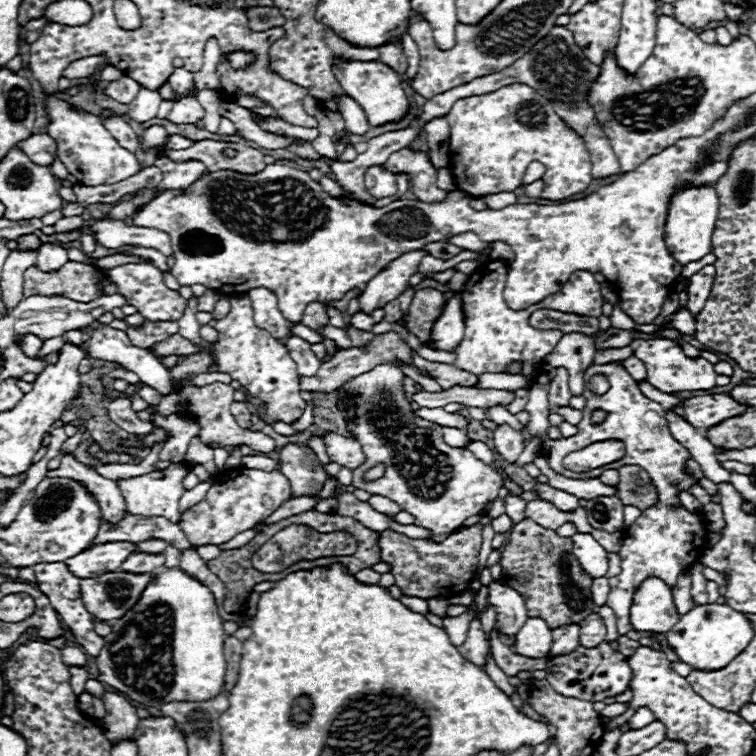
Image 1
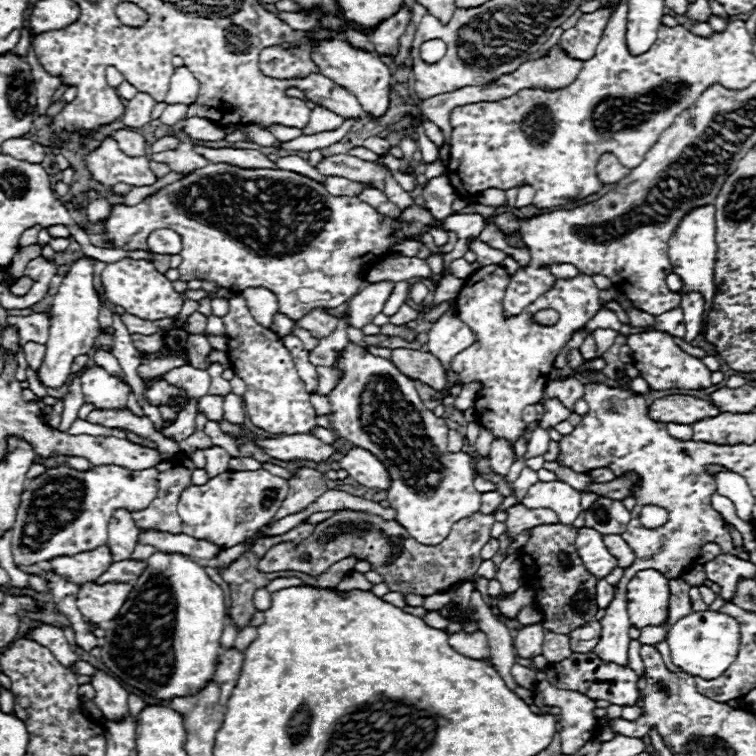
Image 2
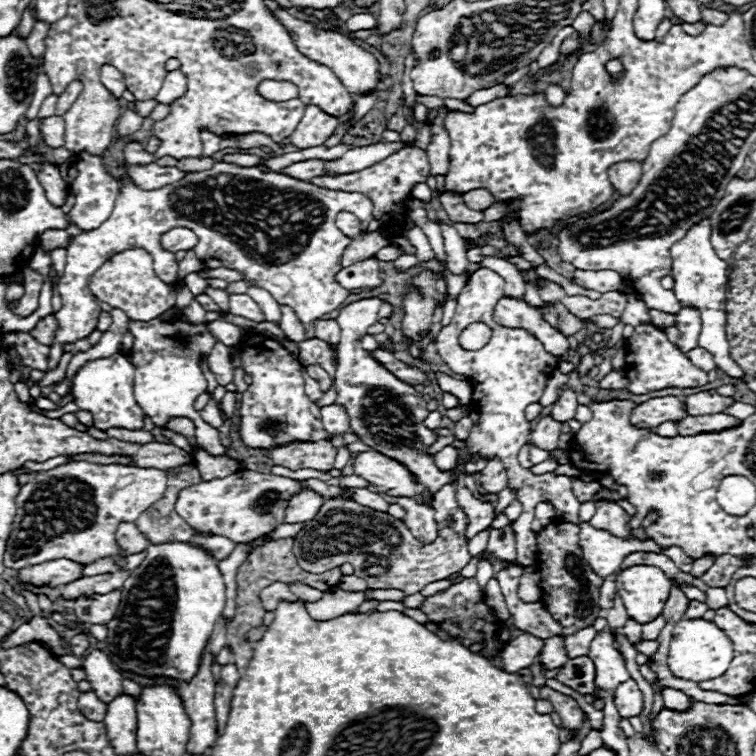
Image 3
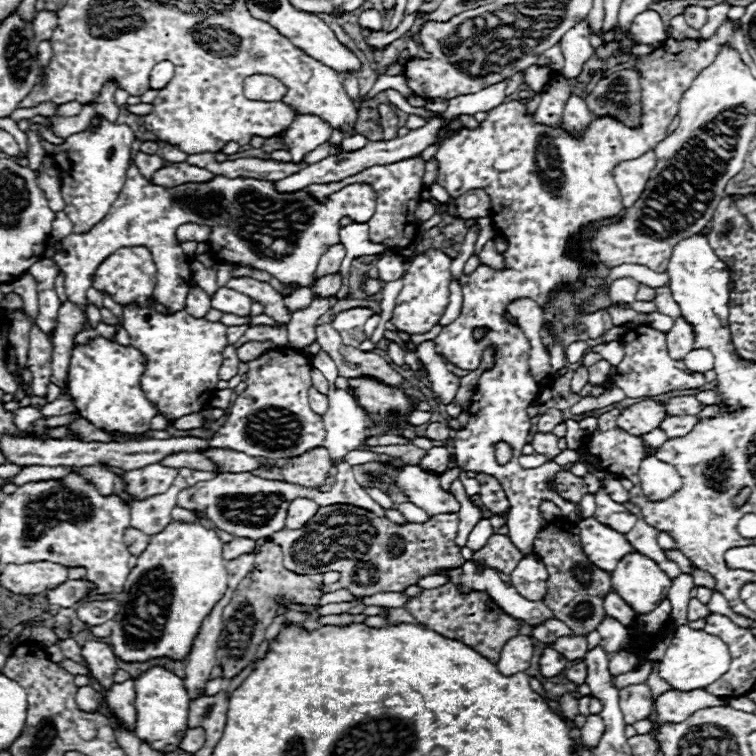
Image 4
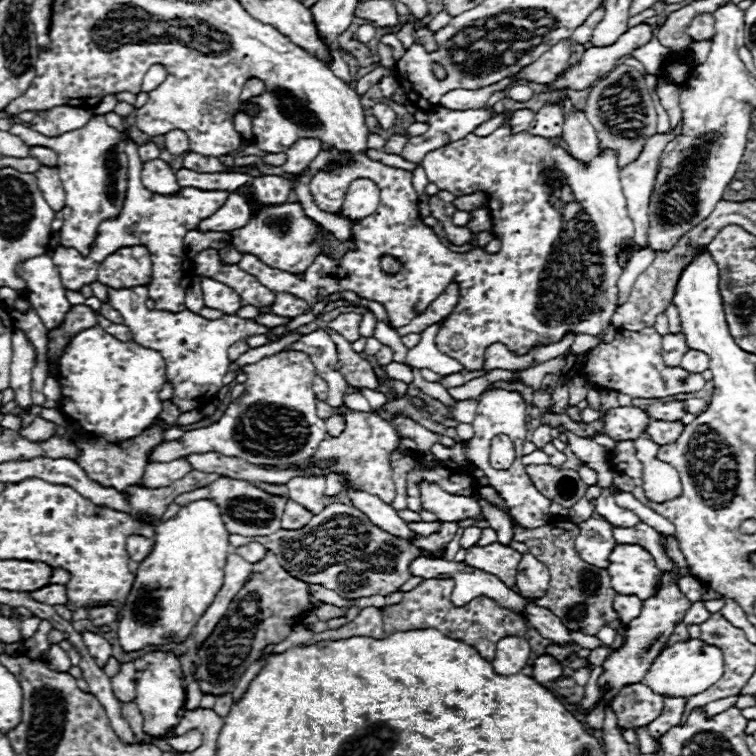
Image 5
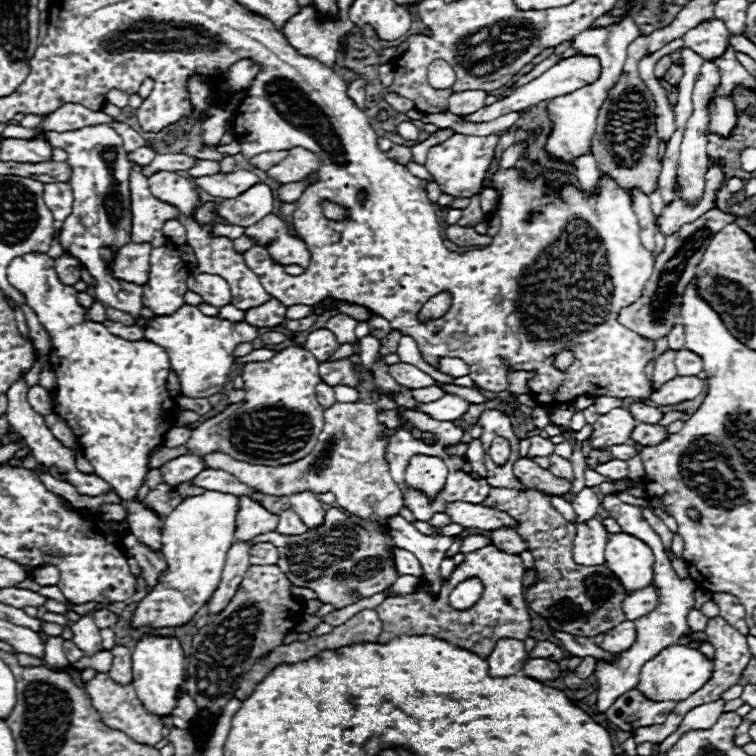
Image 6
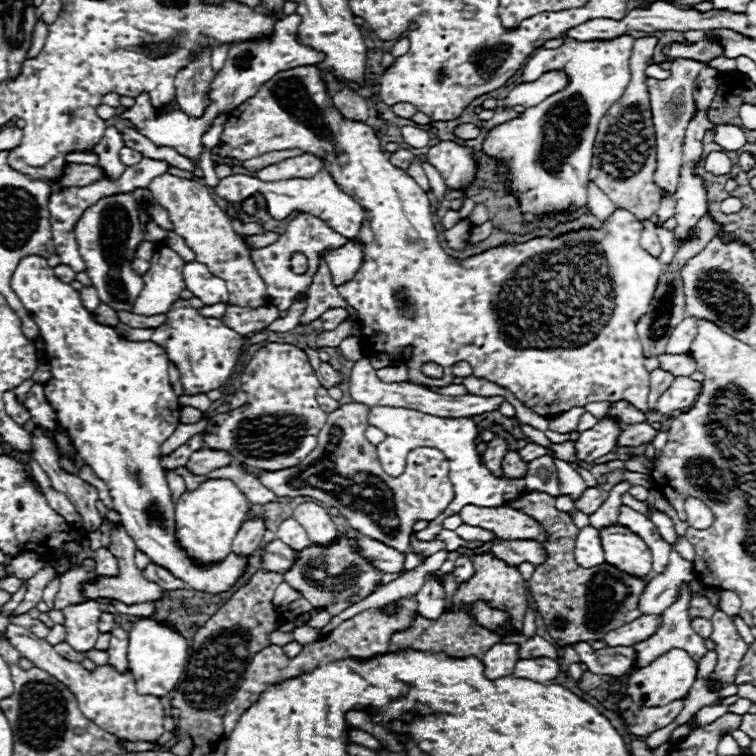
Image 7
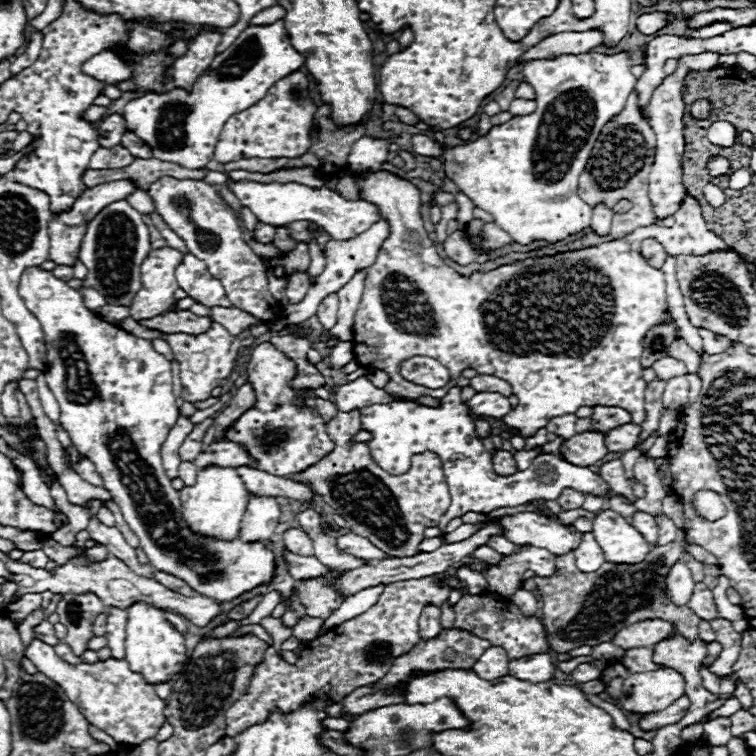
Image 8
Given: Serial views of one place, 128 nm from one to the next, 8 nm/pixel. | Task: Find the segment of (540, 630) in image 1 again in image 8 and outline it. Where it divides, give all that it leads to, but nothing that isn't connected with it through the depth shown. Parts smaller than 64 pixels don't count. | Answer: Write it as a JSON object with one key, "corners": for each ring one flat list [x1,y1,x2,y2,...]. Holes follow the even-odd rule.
{"corners":[[490,646,476,660,476,664,472,664,470,670,476,672,476,676,480,676,484,680,494,680,494,678,506,676,508,674,508,656,506,656,506,650,500,648,500,646]]}

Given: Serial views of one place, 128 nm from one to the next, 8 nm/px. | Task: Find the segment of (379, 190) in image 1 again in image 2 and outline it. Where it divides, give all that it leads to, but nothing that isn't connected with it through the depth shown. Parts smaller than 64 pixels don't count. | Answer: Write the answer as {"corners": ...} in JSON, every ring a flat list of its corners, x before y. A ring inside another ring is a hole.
{"corners":[[336,154,322,158,316,170,322,176,344,176,356,182,374,182,376,188,382,190,390,202,404,208,404,190,398,186,386,166,376,166,374,162,366,162,350,154]]}

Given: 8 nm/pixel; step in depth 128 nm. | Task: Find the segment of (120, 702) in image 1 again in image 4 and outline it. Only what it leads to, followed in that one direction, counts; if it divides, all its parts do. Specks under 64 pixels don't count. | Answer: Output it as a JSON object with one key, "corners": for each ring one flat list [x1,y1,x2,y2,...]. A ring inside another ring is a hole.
{"corners":[[90,640,90,642,84,642,82,646,82,656,92,672,92,676,104,686,104,688,110,688,114,684,112,680,112,674,116,672,116,654,112,650,110,644,104,644,104,642,98,642,98,640]]}

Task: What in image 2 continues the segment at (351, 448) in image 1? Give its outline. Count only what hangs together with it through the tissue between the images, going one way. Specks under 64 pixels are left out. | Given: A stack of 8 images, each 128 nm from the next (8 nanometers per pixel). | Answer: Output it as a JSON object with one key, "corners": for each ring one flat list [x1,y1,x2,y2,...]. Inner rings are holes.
{"corners":[[354,446,344,454,340,460,340,468,344,468,356,482,374,488,374,490,388,490,390,488,390,474,388,468,368,450]]}

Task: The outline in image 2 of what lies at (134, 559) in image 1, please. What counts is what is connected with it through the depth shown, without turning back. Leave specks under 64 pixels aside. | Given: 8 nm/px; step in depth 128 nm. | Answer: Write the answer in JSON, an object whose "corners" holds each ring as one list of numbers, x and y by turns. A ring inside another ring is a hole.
{"corners":[[122,560,112,564,102,576,98,576,94,580,94,584,108,584,112,580,120,580,120,582,134,582,142,570,146,568,146,562,138,562,138,560]]}

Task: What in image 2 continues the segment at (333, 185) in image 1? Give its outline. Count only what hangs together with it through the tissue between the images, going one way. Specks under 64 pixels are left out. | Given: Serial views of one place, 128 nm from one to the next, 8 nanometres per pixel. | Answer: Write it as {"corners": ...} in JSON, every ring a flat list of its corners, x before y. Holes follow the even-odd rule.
{"corners":[[295,155,281,157,276,161,277,167,280,169,290,170,317,182,323,182,326,176,322,176,313,166,303,158]]}

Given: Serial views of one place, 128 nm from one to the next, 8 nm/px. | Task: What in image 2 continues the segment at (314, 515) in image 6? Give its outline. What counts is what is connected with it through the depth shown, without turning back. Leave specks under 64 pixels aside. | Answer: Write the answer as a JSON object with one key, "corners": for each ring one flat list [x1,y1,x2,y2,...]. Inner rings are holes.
{"corners":[[304,434,304,436,278,436,278,438,256,438,256,444,276,460,310,460,326,462,336,452,334,446,324,444,322,440]]}

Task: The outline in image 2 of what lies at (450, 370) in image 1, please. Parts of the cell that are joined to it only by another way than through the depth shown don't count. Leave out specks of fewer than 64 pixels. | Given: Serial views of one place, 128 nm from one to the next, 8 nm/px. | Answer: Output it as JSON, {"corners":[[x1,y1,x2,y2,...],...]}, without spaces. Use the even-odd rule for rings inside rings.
{"corners":[[396,348,396,350,392,350,390,360,392,360,392,364,396,364,396,368,400,368,400,372,404,372,404,376,408,376,412,380,420,380,422,384,426,384,434,390,442,390,446,384,442,364,430,352]]}

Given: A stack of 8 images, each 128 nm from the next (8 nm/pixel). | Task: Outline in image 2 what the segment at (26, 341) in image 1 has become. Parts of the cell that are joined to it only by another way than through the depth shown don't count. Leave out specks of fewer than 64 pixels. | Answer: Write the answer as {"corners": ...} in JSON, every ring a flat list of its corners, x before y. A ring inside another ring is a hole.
{"corners":[[28,342,28,344,22,346,22,352,28,358,26,362,28,362,30,368,34,368,34,370,40,368,42,358,44,358,44,350,46,350,46,346,44,344,36,344,36,342]]}

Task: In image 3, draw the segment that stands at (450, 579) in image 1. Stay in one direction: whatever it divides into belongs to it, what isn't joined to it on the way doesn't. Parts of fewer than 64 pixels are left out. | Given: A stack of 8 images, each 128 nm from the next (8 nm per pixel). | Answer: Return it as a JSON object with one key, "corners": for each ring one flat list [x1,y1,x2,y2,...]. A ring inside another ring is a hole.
{"corners":[[446,484,436,492,433,507,438,536,432,544,422,544,402,520,396,520,390,514,376,512,352,500,326,500,320,512,294,536,292,552,298,566,306,572,322,574,350,562,354,576,364,578,370,590,396,588,404,594,416,594,426,584,444,580,472,560,468,554,468,540,464,538,468,520,458,506,452,484]]}

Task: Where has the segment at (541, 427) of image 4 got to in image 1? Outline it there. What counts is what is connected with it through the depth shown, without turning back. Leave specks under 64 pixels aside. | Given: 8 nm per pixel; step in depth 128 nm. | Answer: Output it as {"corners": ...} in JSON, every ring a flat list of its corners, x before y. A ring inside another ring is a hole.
{"corners":[[572,332,564,334,558,346,546,356,544,366,562,366,568,370,568,386,572,396,582,396,584,392,584,370,594,360,594,338]]}

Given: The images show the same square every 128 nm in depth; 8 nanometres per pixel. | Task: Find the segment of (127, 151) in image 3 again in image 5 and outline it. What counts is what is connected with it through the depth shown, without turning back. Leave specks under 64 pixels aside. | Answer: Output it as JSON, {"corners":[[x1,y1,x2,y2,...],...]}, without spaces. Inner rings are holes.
{"corners":[[160,158,150,160,142,166,142,182,148,190,160,192,160,194,166,194,166,196,174,196,182,188,178,184,176,174,172,172,172,168]]}

